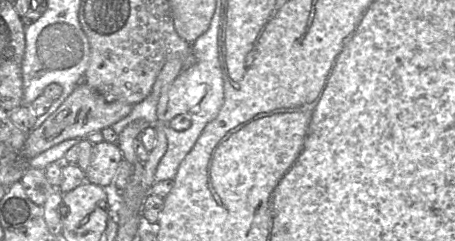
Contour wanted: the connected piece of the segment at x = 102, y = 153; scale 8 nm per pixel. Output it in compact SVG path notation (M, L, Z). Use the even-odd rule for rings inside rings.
M105 141L94 144L90 165L85 172L86 181L110 189L122 160L123 155L117 144Z

